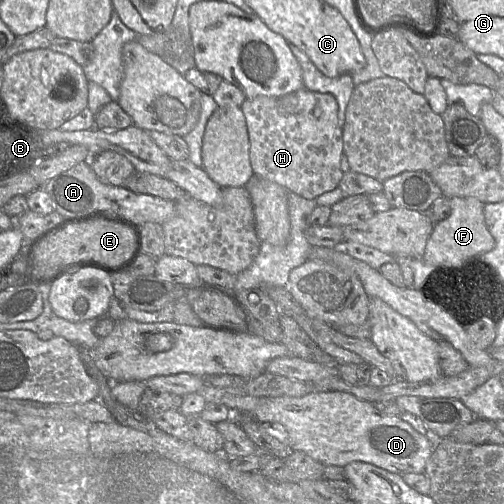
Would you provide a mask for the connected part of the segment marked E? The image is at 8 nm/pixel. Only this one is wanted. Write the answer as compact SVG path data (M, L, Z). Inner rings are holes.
M94 217L67 225L41 241L34 250L33 268L42 268L46 274L71 262L93 259L107 265L120 265L127 260L138 247L136 229L118 219Z

